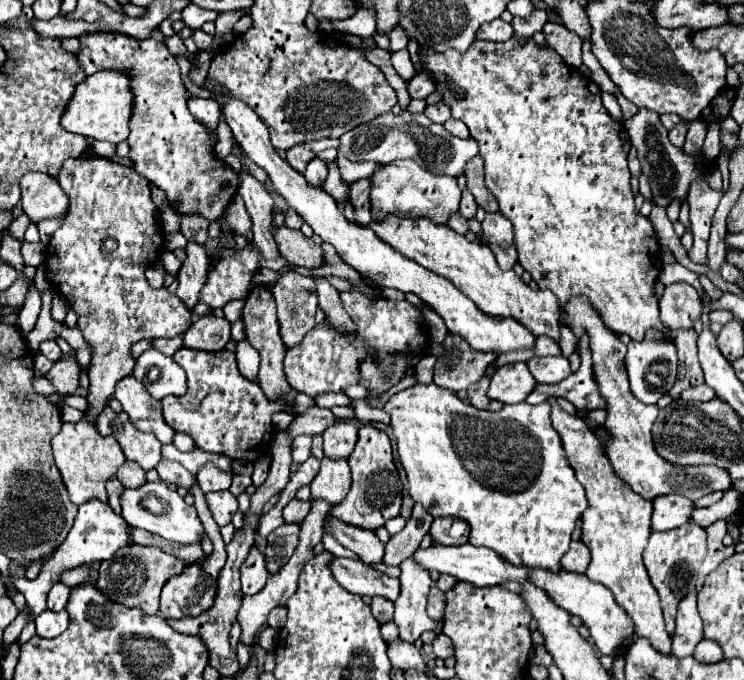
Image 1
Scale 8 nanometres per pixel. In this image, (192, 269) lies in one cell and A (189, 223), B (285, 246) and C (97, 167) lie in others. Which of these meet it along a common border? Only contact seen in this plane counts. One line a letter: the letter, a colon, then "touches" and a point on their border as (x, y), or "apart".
A: touches (196, 242)
B: apart
C: touches (182, 302)

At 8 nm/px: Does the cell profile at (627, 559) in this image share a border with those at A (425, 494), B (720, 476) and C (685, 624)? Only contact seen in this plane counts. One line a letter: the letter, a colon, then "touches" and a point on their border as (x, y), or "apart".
A: touches (567, 459)
B: touches (622, 478)
C: touches (670, 645)

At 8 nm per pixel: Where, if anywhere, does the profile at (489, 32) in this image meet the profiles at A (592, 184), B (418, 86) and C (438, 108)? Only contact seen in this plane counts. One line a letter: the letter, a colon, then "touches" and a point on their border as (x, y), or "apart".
A: touches (494, 40)
B: apart
C: apart

